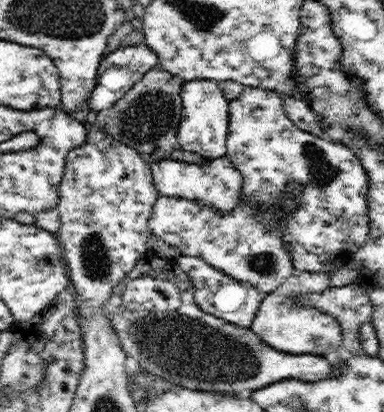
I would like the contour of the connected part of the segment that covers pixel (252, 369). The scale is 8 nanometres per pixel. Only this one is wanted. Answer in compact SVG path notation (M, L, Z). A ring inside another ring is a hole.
M177 264L172 270L172 282L176 284L181 295L181 306L169 315L157 314L157 312L131 312L124 305L124 280L119 282L110 294L110 300L106 302L104 311L106 317L116 331L121 347L127 356L130 356L140 365L148 375L173 383L178 388L184 387L193 391L206 391L209 393L240 392L240 390L258 390L262 386L268 386L272 382L284 380L284 378L297 378L303 381L314 382L326 378L335 365L335 359L310 354L289 354L272 348L250 328L241 328L208 314L198 307L195 302L194 283L190 280L188 273L184 272Z

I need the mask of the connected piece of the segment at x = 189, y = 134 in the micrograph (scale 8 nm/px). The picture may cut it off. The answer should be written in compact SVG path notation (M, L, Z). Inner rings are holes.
M185 81L181 89L182 112L178 128L178 142L182 149L201 154L208 160L224 157L229 121L229 100L219 86L220 82Z

